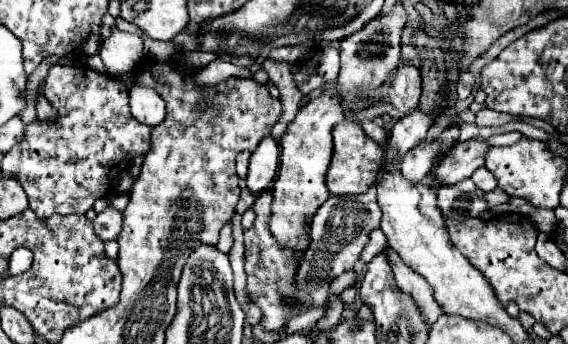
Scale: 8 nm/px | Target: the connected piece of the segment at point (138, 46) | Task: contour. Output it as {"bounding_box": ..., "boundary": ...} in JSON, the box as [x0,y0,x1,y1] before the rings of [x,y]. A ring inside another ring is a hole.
{"bounding_box":[99,27,143,77],"boundary":[[[113,27],[113,35],[103,41],[99,55],[105,63],[107,73],[119,77],[135,71],[135,65],[143,57],[143,41],[137,35]]]}

